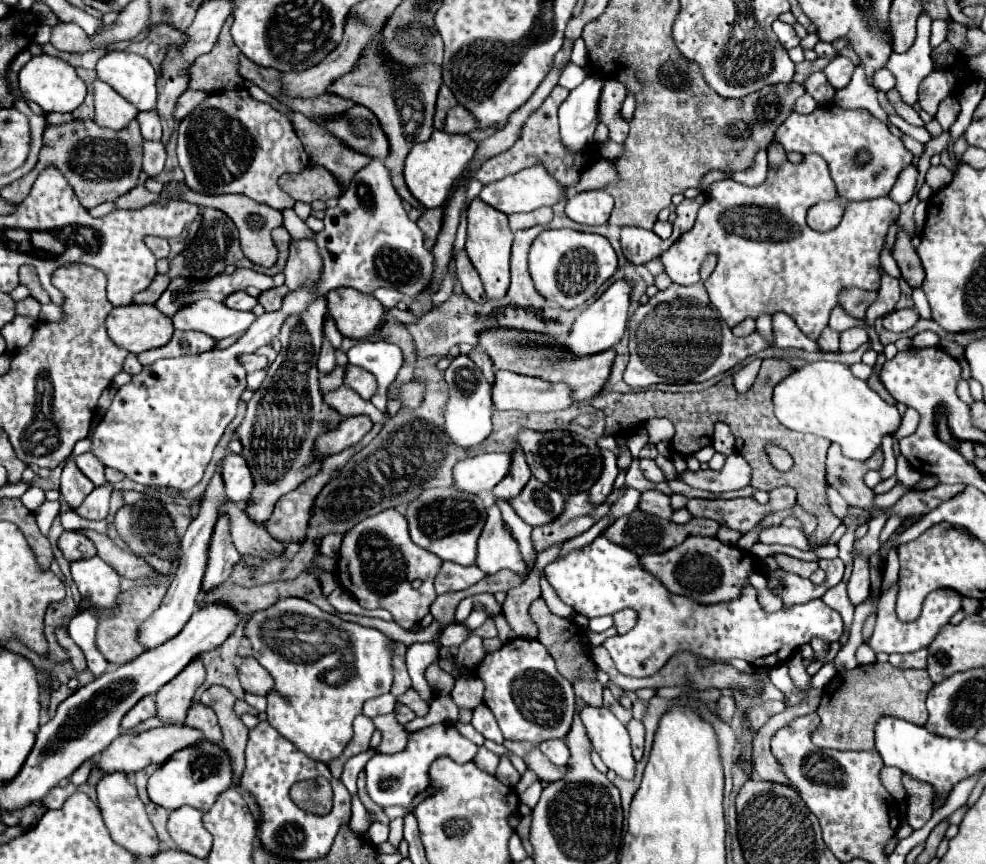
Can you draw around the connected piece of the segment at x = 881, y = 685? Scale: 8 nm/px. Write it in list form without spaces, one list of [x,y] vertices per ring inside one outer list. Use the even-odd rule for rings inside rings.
[[[873,664],[871,672],[865,666],[843,670],[823,690],[823,698],[817,708],[821,724],[813,732],[813,742],[819,748],[833,750],[871,750],[875,722],[883,714],[923,726],[927,722],[925,698],[931,686],[933,682],[925,670],[901,670],[893,668],[891,664]]]

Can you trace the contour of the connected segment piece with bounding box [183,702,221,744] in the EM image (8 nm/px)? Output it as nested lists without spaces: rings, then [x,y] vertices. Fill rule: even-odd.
[[[201,702],[191,704],[191,708],[187,710],[187,720],[183,724],[201,730],[205,734],[205,738],[211,742],[217,742],[217,744],[221,742],[221,728],[217,724],[217,716],[209,706],[205,706]]]

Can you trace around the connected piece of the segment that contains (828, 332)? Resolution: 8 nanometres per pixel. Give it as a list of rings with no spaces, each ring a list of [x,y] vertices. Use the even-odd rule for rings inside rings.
[[[825,328],[823,334],[817,338],[817,344],[825,352],[837,352],[839,350],[839,332],[835,332],[831,328]]]

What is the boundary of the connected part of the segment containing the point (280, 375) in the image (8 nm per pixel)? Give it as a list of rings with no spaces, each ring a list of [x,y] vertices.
[[[319,296],[305,312],[301,312],[297,316],[291,316],[283,324],[281,334],[279,334],[279,340],[281,340],[283,348],[277,354],[275,362],[267,368],[267,378],[265,378],[263,386],[249,400],[247,414],[245,414],[243,422],[241,422],[241,426],[237,428],[237,434],[239,434],[241,442],[243,442],[243,458],[247,460],[249,468],[251,468],[251,474],[253,474],[253,480],[255,480],[255,488],[253,488],[253,494],[249,498],[255,506],[247,506],[245,512],[259,524],[269,520],[275,502],[285,492],[291,492],[305,478],[309,478],[309,476],[319,472],[321,460],[317,456],[311,456],[311,454],[315,454],[313,452],[313,444],[315,444],[315,438],[321,434],[321,422],[329,422],[331,428],[335,428],[341,422],[341,416],[323,402],[323,396],[321,396],[321,390],[319,390],[319,382],[317,382],[319,372],[317,372],[315,364],[317,364],[317,358],[319,358],[319,350],[321,350],[325,314],[327,314],[327,300],[323,296]]]

